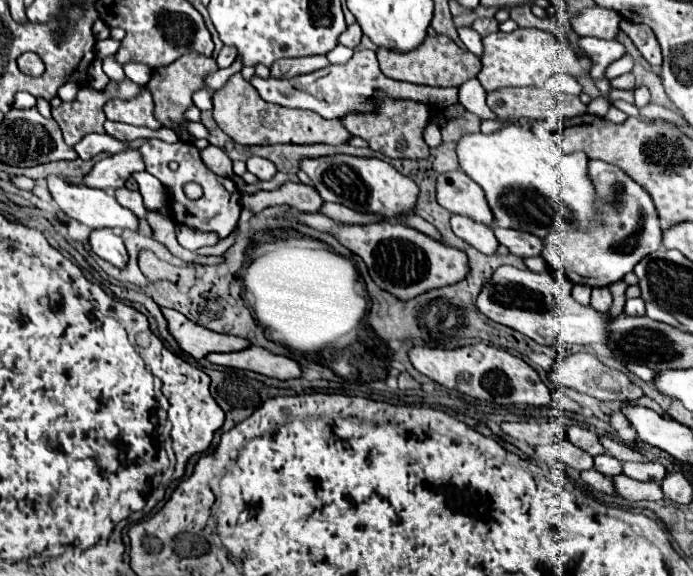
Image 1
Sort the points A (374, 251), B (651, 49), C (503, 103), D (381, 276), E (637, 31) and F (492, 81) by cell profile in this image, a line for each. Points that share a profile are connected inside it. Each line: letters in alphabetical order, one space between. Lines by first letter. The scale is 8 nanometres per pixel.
A D
B E
C
F

